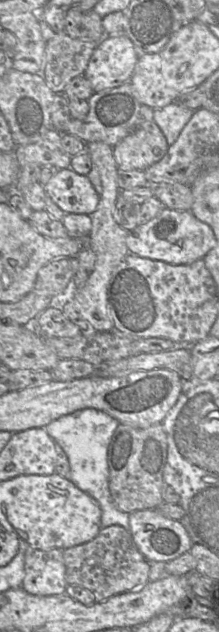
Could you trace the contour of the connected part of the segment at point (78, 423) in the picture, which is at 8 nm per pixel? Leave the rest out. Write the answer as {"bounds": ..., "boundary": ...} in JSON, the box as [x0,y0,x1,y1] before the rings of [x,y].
{"bounds":[44,409,129,530],"boundary":[[[83,409],[52,421],[44,429],[66,454],[70,465],[70,480],[99,504],[102,528],[119,525],[129,530],[129,514],[115,506],[109,490],[108,447],[119,424],[102,411]]]}

